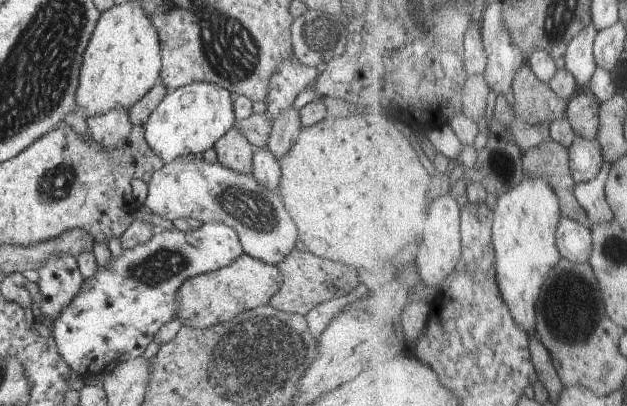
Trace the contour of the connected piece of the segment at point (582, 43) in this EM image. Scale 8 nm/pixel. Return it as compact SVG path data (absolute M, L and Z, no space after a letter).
M593 22L581 35L573 39L569 53L566 55L566 67L577 77L579 85L591 85L600 68L597 61L596 43L600 31Z

